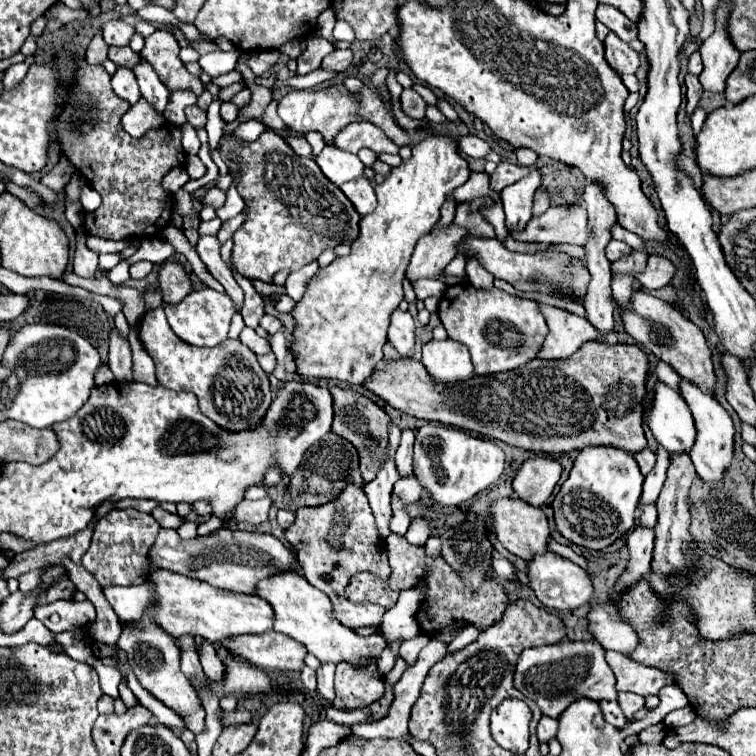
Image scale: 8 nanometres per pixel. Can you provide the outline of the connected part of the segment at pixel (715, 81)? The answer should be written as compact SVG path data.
M720 1L716 9L716 31L700 47L704 61L700 83L708 93L724 93L726 79L736 69L740 59L740 51L736 51L732 47L732 41L726 39L728 37L726 17L728 17L728 5Z

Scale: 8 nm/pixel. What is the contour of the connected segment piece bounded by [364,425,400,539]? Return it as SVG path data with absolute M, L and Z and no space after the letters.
M396 425L390 427L390 451L388 451L388 463L378 471L376 479L368 485L364 485L364 493L370 501L370 507L374 511L376 517L376 525L380 531L380 537L386 539L390 535L388 523L392 517L392 509L390 509L390 493L392 493L392 485L398 481L396 475L396 467L394 467L394 451L400 443L400 429Z

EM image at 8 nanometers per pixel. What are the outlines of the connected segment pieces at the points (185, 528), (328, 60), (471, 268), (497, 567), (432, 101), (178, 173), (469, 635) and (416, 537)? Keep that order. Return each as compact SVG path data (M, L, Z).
M198 517L195 522L186 522L177 529L177 532L181 539L187 540L197 536L197 528L200 524L206 522L208 519L204 517Z
M334 49L330 55L326 55L320 63L322 69L326 71L336 71L336 73L342 73L348 69L352 61L352 51L350 49Z
M474 257L466 263L466 271L468 271L470 283L474 287L478 287L478 289L492 289L494 287L494 275L490 275L484 267L480 267L480 263Z
M494 555L494 557L492 557L492 569L494 569L496 577L502 579L502 581L512 581L512 579L514 579L514 567L512 567L512 563L510 563L508 559L504 559L504 557Z
M416 83L412 88L426 101L427 104L437 106L437 96L428 86Z
M178 167L178 169L172 169L172 171L164 177L162 187L164 187L166 191L172 191L172 195L174 195L188 179L190 179L190 177L188 177L186 169L184 169L184 167Z
M466 627L464 631L460 631L450 643L448 643L448 653L454 653L454 651L460 651L462 647L466 647L468 643L472 643L476 637L478 637L478 629L476 627Z
M414 517L410 527L408 527L408 533L406 533L406 539L414 545L424 545L428 541L432 533L432 527L430 527L430 521L426 517Z

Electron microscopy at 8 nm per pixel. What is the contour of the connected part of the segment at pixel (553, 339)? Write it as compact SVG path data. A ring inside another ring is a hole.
M540 305L540 309L548 323L548 335L538 355L540 359L568 357L586 341L596 339L596 331L592 331L588 319L550 305Z

